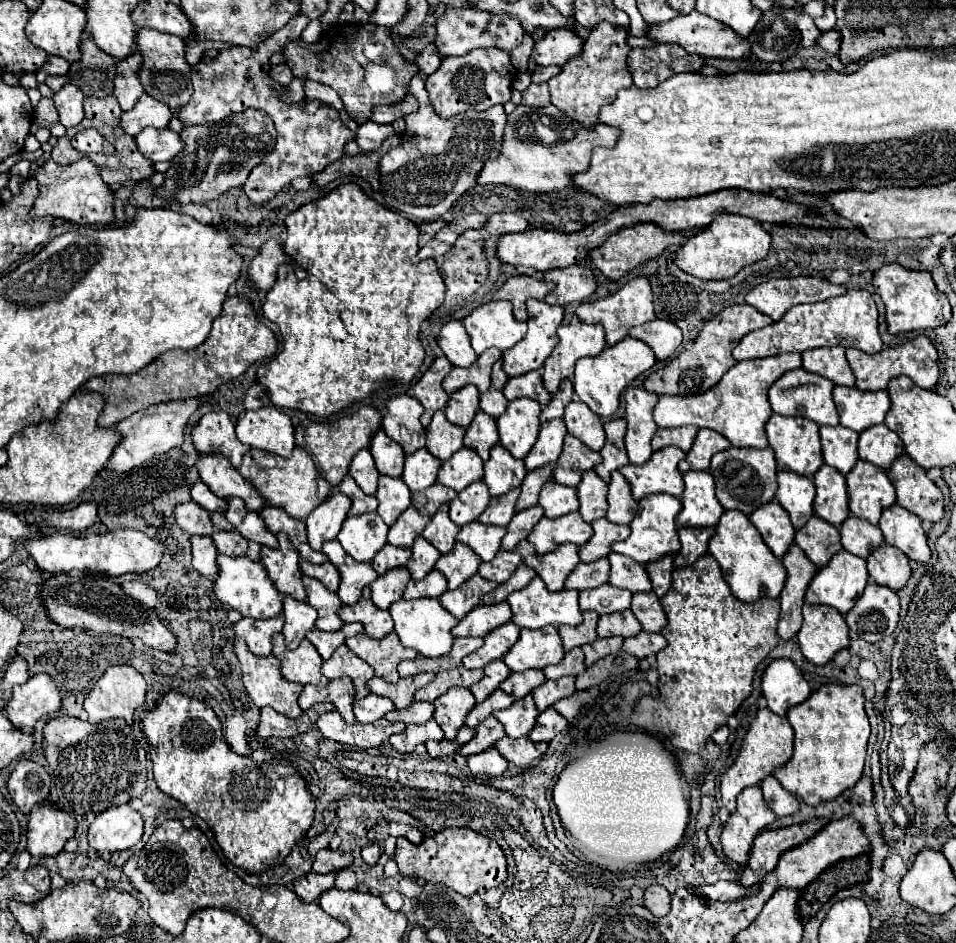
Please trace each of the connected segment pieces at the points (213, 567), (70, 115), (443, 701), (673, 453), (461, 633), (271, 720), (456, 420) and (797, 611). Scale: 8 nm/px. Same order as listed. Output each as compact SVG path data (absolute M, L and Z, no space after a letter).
M191 537L191 545L193 545L193 567L209 577L215 579L219 573L217 567L217 549L211 537Z
M63 85L59 93L53 95L55 107L59 111L59 123L69 127L75 127L83 119L83 93L75 85Z
M449 689L449 693L441 695L435 701L435 721L445 731L445 739L455 739L457 737L457 731L465 725L465 717L475 707L475 703L477 701L475 701L475 697L473 697L473 693L469 689Z
M665 447L653 453L653 457L643 465L623 465L619 473L629 481L633 497L639 501L651 493L667 493L681 497L685 485L677 463L685 459L679 447Z
M507 601L497 605L479 605L469 615L465 615L457 627L453 627L455 637L485 637L491 629L509 623L513 617Z
M317 703L311 709L303 711L301 717L289 719L281 713L277 713L273 707L263 707L261 709L261 721L257 727L257 735L267 739L267 737L295 737L301 735L309 729L315 727L315 721L319 719L321 713L333 711L333 703Z
M473 385L453 393L445 407L447 419L459 427L469 427L477 411L479 411L479 391Z
M793 543L789 553L783 557L783 565L787 569L787 581L785 581L785 589L779 595L779 603L781 603L781 619L779 619L779 627L777 627L777 635L787 641L793 639L803 623L803 615L801 615L801 607L803 607L803 599L805 599L805 591L809 581L813 579L813 575L817 573L817 567L809 561L809 557Z

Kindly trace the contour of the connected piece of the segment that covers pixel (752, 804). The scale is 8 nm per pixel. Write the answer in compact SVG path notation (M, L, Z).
M761 787L743 789L737 795L737 811L729 817L721 833L723 855L731 863L747 865L755 837L775 819L777 815L769 813L769 809L765 809L765 801L761 801Z

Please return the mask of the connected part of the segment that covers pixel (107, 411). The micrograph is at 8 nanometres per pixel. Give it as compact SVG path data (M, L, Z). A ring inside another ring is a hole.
M229 297L223 303L221 315L213 321L213 329L203 345L191 349L191 351L167 351L163 353L157 363L141 369L135 375L101 375L89 379L83 389L103 395L105 407L99 413L97 425L99 427L113 427L121 419L147 409L155 403L165 403L173 399L191 399L201 397L207 393L213 393L221 383L239 377L247 371L249 365L255 361L261 361L265 357L271 357L277 351L277 339L273 331L259 323L255 317L255 311L249 301L243 297ZM221 343L227 343L223 347Z

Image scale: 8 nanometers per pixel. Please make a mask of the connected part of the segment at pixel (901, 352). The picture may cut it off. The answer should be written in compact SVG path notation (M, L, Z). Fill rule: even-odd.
M919 335L915 337L913 341L907 341L905 345L897 345L897 347L887 347L875 355L867 355L867 353L861 353L859 349L847 349L847 361L853 369L853 375L857 379L857 389L861 391L881 391L881 389L887 389L887 383L897 377L897 375L907 375L911 377L919 387L925 387L925 389L933 389L937 385L937 379L939 379L939 353L935 349L935 345Z

